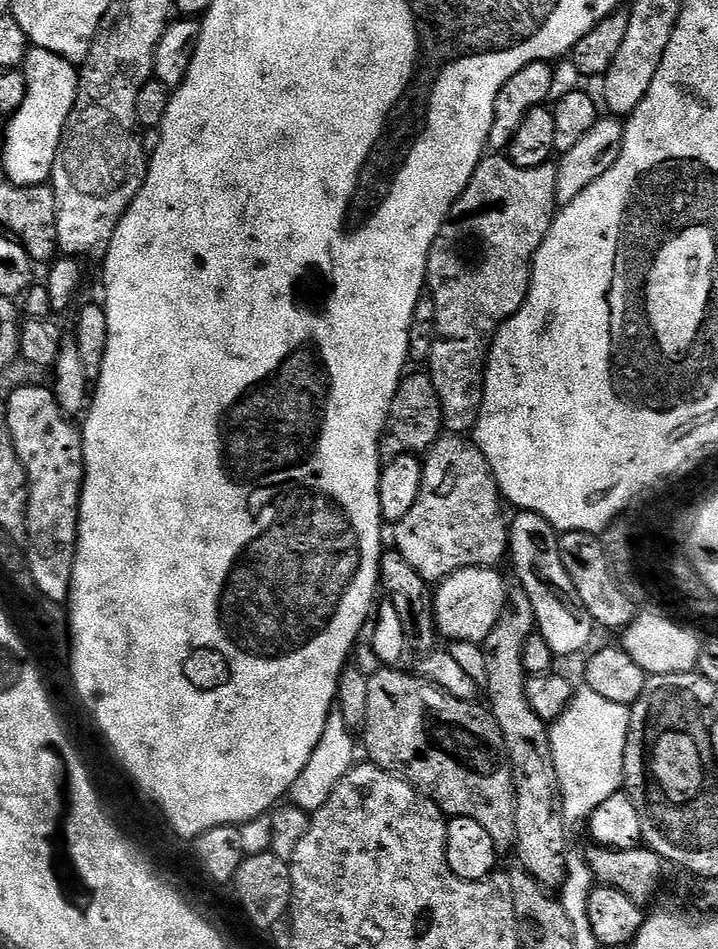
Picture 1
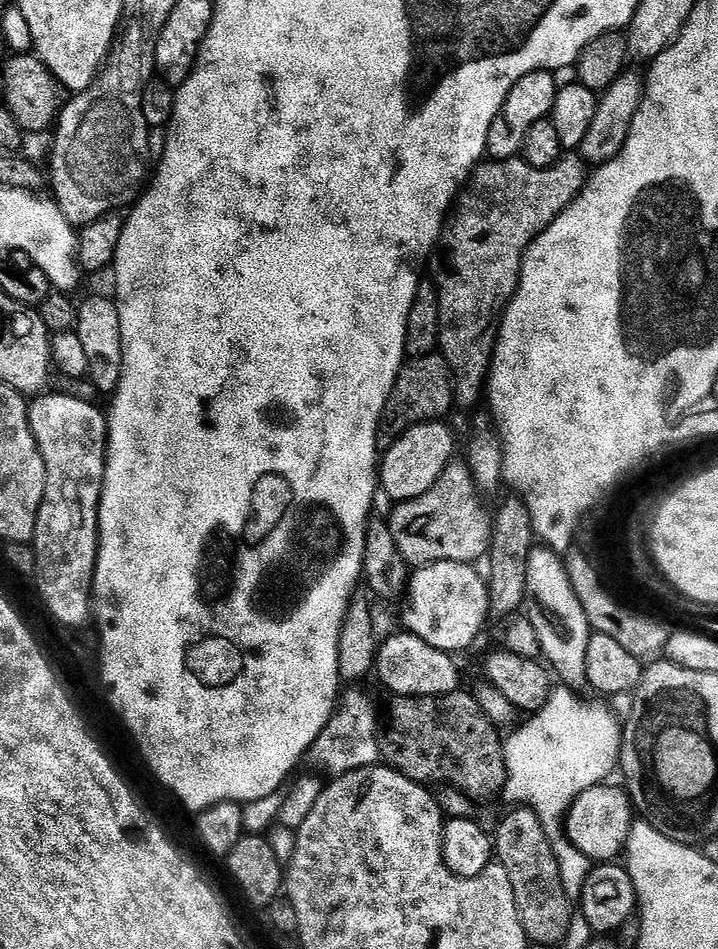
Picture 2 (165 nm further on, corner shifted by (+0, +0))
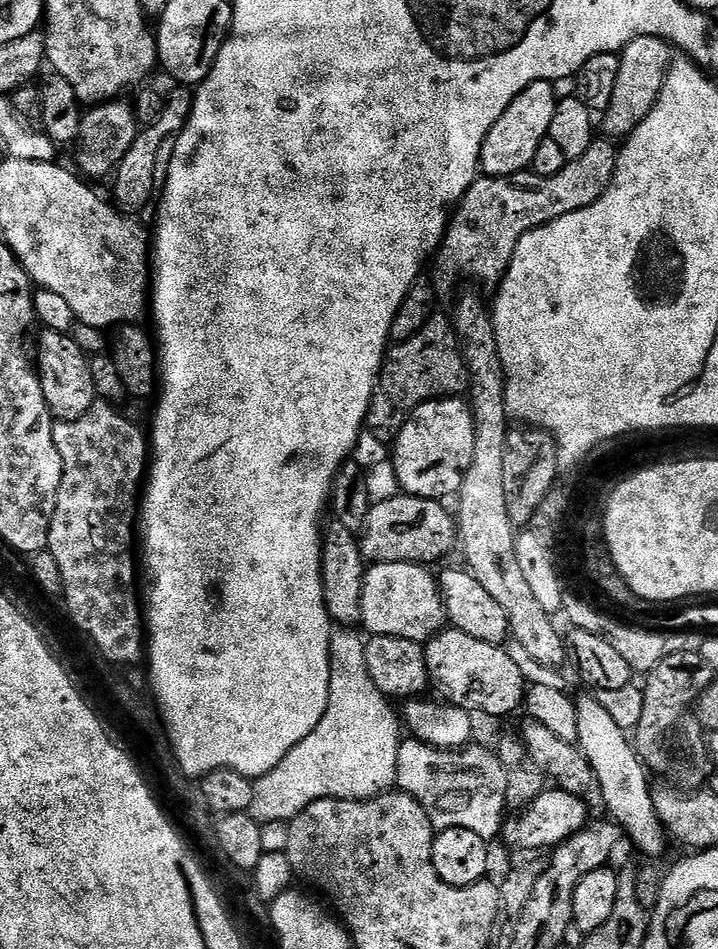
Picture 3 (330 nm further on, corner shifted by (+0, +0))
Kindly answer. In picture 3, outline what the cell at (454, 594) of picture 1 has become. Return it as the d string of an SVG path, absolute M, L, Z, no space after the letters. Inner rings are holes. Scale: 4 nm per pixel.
M372 564L364 573L364 585L362 586L362 614L360 615L360 624L363 631L369 637L374 636L393 636L394 638L406 638L407 640L415 640L417 642L427 642L445 627L446 617L444 615L444 599L440 593L440 585L435 575L431 576L427 567L419 564Z

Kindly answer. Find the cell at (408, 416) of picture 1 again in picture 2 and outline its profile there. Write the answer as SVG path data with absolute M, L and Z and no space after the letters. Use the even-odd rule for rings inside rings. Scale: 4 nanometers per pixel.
M439 354L417 356L409 359L400 369L394 382L394 390L384 407L380 419L378 444L381 449L388 449L406 430L419 424L430 424L445 419L444 415L454 408L454 381L446 358Z

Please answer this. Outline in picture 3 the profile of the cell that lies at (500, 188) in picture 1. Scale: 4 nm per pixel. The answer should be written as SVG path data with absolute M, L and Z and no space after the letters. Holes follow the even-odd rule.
M593 139L590 150L582 154L582 158L574 158L568 161L558 174L553 176L539 176L530 170L519 172L513 176L484 176L477 178L466 190L466 194L460 199L451 213L448 222L448 231L445 232L442 241L442 253L444 252L444 276L452 280L455 276L465 276L468 280L477 280L480 284L499 285L508 273L510 262L514 258L514 250L518 242L530 230L542 227L543 224L554 222L566 214L574 214L574 210L582 210L598 198L610 186L616 169L618 148L611 139Z

